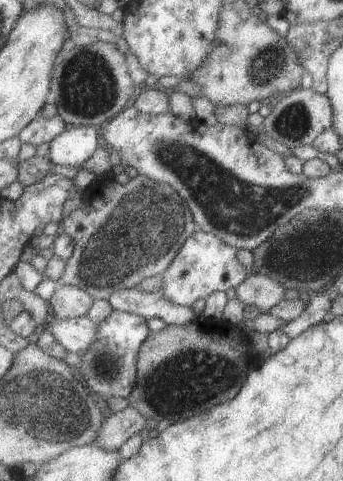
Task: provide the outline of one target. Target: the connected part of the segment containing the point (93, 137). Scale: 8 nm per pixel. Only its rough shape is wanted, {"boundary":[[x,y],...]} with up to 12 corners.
{"boundary":[[69,127],[51,142],[50,161],[83,166],[102,147],[101,131]]}

